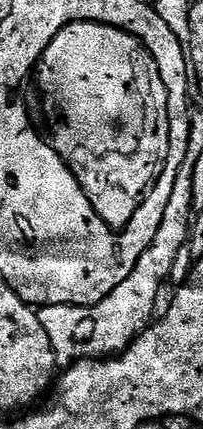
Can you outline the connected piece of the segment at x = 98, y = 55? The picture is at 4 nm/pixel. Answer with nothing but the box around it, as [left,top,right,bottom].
[37,23,167,229]

